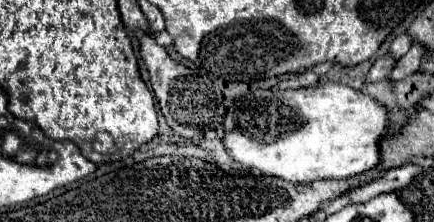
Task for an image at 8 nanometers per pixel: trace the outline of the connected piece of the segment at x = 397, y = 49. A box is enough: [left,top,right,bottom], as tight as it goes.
[386,33,410,57]

